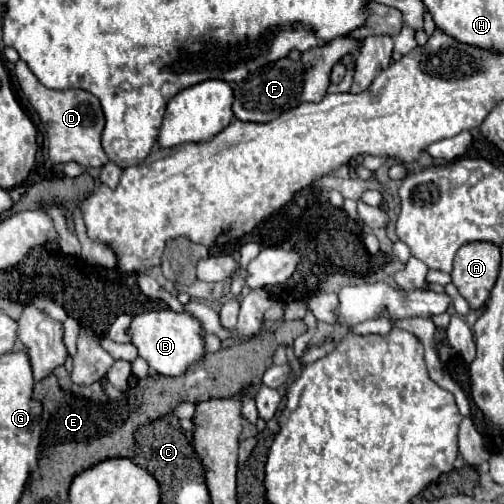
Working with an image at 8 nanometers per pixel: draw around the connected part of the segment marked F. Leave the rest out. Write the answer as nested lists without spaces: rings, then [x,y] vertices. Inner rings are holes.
[[[333,38],[325,46],[311,48],[301,54],[301,60],[281,58],[275,64],[267,64],[247,76],[247,80],[239,84],[231,84],[235,100],[233,100],[233,114],[241,122],[271,122],[279,118],[281,112],[287,112],[301,102],[319,102],[329,88],[329,74],[333,64],[337,64],[345,54],[355,52],[361,48],[361,40],[353,38]]]

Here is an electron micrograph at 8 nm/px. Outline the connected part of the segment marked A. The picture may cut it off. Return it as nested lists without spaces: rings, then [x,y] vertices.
[[[471,242],[459,248],[453,262],[453,284],[471,310],[481,310],[495,286],[501,264],[501,250],[489,242]]]

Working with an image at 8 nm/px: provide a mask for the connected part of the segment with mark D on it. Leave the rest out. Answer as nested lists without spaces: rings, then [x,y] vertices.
[[[19,60],[15,64],[17,82],[23,90],[23,94],[29,98],[31,106],[41,116],[41,122],[49,134],[49,158],[55,164],[65,162],[77,162],[83,168],[99,168],[109,162],[103,146],[101,146],[101,132],[105,128],[105,116],[101,110],[99,100],[85,92],[85,90],[51,90],[45,88],[37,76],[29,70],[29,66]]]

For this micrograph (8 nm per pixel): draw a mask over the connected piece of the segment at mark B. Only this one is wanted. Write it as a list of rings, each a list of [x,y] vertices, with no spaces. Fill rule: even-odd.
[[[173,310],[143,312],[133,318],[129,332],[133,336],[131,342],[139,350],[139,356],[145,358],[147,364],[163,376],[181,376],[191,364],[195,364],[205,354],[203,324],[189,312]]]

